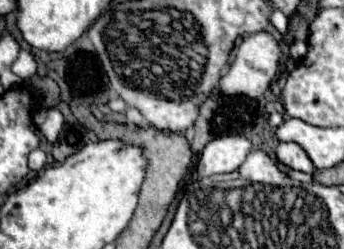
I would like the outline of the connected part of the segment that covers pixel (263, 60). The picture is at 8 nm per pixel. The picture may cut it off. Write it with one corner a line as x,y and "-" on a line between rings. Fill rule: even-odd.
266,31
248,35
240,45
234,63
230,65
226,75
220,79
218,89
224,95
246,95
246,97
252,97
252,99
260,97
270,87
274,75
278,73
278,65
280,65
280,45
278,45
278,41

